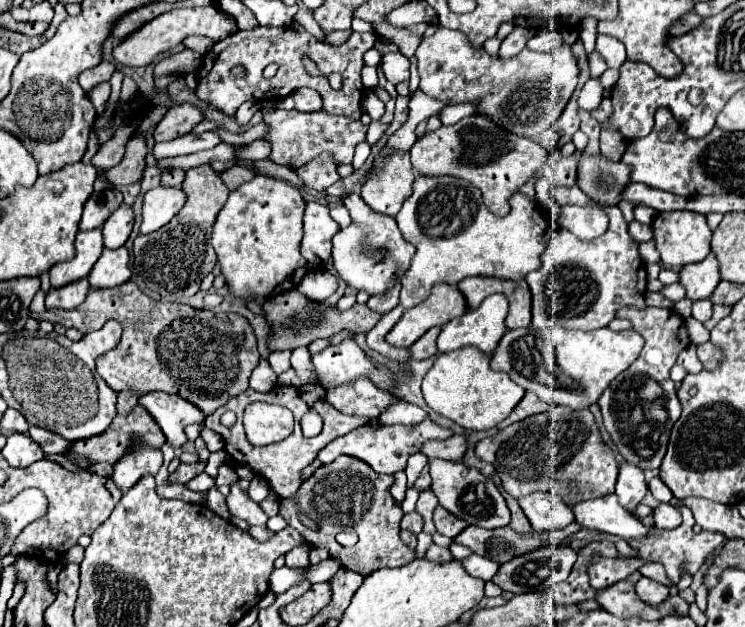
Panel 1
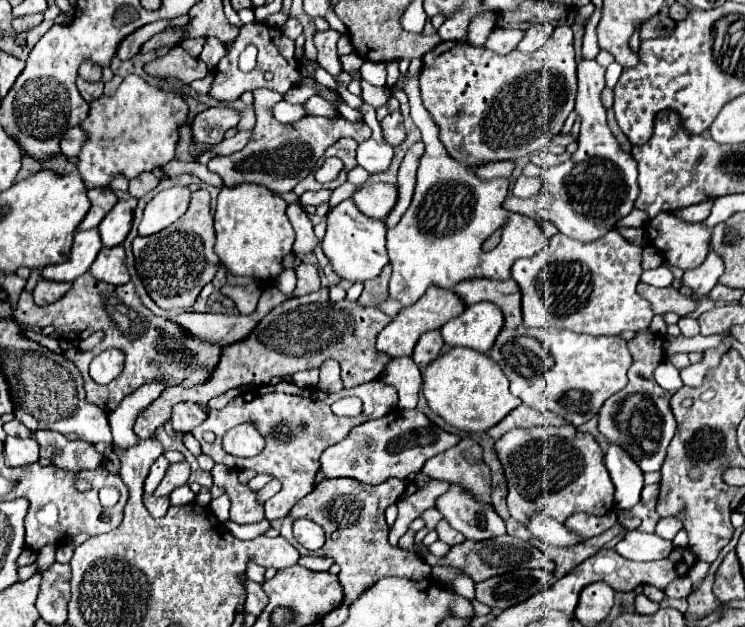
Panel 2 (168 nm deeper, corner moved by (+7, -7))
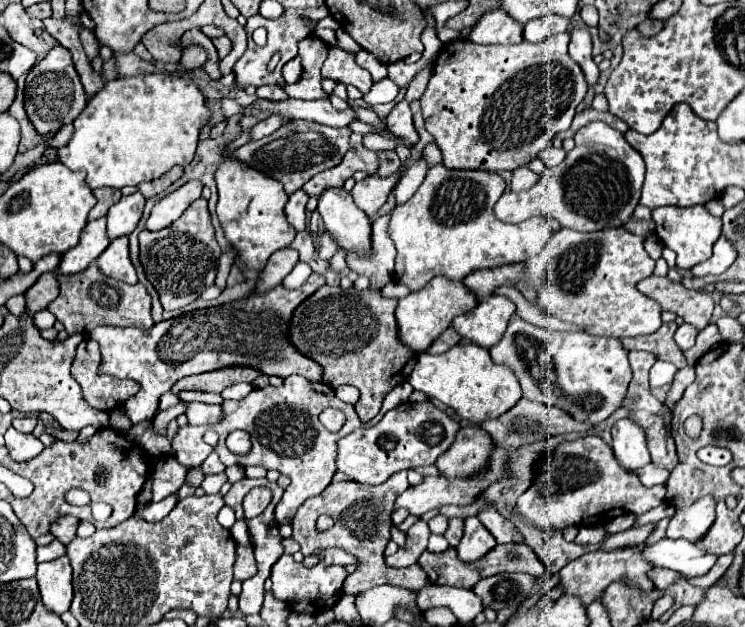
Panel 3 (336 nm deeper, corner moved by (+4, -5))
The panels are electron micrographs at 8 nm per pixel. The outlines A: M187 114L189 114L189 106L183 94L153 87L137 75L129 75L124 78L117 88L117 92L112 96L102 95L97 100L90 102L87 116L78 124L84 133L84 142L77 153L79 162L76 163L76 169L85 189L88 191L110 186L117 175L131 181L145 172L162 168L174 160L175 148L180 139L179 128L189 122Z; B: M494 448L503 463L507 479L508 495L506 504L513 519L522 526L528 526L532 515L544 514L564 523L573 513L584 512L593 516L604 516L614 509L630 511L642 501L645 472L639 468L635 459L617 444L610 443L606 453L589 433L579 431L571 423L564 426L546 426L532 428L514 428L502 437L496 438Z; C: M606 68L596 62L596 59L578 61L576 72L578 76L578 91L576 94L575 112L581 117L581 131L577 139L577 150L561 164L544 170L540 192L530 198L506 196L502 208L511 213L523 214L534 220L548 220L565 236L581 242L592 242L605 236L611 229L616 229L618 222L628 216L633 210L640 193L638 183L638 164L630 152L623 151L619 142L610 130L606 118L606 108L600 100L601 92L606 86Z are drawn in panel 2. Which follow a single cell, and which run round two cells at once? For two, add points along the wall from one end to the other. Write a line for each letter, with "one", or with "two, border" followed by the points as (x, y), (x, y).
A: one
B: two, border (604, 453), (603, 463), (613, 484), (614, 508)
C: one

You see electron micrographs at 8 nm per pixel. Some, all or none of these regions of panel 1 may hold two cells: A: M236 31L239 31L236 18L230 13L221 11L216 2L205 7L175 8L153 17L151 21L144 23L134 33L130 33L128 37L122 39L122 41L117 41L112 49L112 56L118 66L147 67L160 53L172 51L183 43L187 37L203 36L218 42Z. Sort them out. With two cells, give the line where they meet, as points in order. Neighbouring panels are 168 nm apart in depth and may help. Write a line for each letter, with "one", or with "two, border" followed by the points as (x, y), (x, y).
A: one

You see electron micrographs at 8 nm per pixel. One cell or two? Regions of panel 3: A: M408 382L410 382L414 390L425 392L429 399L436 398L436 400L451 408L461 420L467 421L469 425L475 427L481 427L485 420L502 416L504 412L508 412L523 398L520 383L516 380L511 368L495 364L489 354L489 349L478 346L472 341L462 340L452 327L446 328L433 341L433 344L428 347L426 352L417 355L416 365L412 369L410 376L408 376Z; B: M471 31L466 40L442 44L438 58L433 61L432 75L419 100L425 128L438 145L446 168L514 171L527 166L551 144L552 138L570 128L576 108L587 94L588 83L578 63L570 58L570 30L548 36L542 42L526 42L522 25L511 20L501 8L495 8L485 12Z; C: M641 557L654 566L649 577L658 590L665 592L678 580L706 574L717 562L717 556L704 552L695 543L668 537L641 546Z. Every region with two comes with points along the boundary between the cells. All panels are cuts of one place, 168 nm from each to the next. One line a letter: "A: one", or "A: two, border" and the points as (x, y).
A: two, border (462, 340), (441, 353), (433, 354), (427, 350)
B: two, border (468, 39), (484, 44), (512, 44), (523, 41)
C: two, border (654, 567), (667, 567), (670, 570), (678, 571), (685, 578)

